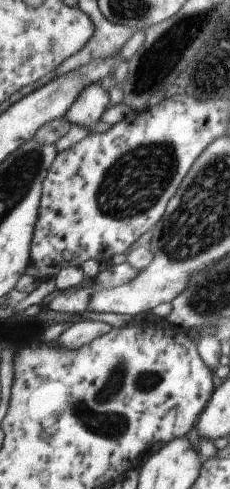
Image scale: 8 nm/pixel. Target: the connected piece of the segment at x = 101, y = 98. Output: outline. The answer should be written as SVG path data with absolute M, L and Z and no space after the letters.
M91 83L81 91L65 117L71 124L90 129L101 120L109 101L109 93L101 87L101 83Z

